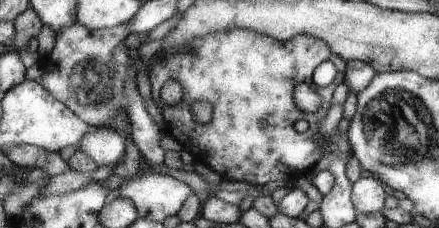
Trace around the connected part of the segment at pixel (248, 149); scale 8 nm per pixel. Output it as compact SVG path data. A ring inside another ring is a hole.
M233 29L232 31L221 31L220 33L213 34L209 33L207 37L194 39L191 43L188 43L183 47L176 47L171 51L165 51L163 49L159 52L159 54L157 54L157 56L155 56L155 58L153 58L153 60L154 65L149 68L148 74L152 88L151 98L152 101L161 109L161 114L163 114L163 120L166 126L166 132L173 136L173 138L175 138L183 146L183 148L185 148L185 150L192 153L196 161L205 164L211 170L217 172L221 179L227 179L230 181L237 180L259 186L263 186L267 182L273 182L274 180L288 179L289 181L297 181L299 178L304 178L307 173L311 172L311 168L315 166L315 162L324 156L324 148L318 143L318 128L320 127L320 122L327 116L327 114L323 114L323 116L319 116L319 118L317 118L315 113L310 114L300 111L293 101L293 90L295 90L295 86L300 82L306 82L309 86L313 84L313 73L315 72L317 66L319 66L322 62L332 62L335 66L337 66L338 71L337 78L335 78L335 80L331 83L331 86L327 86L327 88L319 88L321 96L333 94L335 90L331 90L331 88L337 88L339 84L344 82L348 62L333 53L331 46L329 46L328 43L323 42L321 39L315 38L311 35L297 35L289 40L281 41L270 37L269 35L262 35L258 32L250 31L249 29ZM161 53L164 54L163 62L161 62L158 58ZM167 80L178 80L181 82L181 86L185 89L184 102L180 105L170 107L163 104L163 100L161 100L161 96L159 96L159 90L161 90L161 86L163 86ZM201 100L211 102L211 104L213 104L212 120L206 124L205 122L201 122L201 118L197 118L197 114L193 114L193 102L201 102Z

